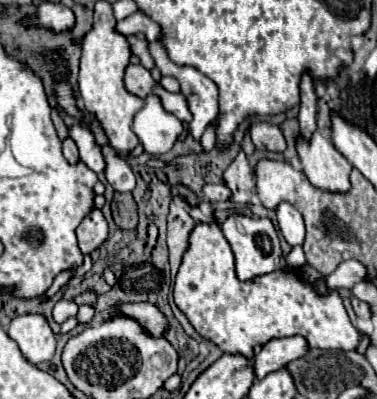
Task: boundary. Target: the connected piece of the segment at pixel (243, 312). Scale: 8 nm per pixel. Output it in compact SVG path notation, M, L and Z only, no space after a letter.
M202 223L192 231L190 247L176 275L174 301L202 337L216 343L224 353L248 359L254 357L256 345L292 335L306 337L310 347L336 351L350 351L360 341L338 291L320 297L296 271L276 271L256 281L242 283L234 273L232 249L216 223Z

